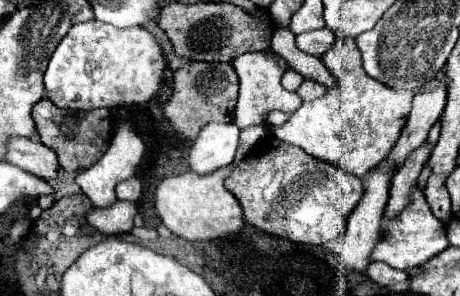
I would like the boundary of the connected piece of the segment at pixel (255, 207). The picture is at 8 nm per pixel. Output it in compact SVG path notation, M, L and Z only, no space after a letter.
M266 136L224 180L224 186L236 196L244 210L244 222L256 226L262 232L300 242L300 244L326 244L338 238L346 228L346 218L356 208L364 194L362 180L346 174L342 168L310 158L304 150L284 144L274 136Z

